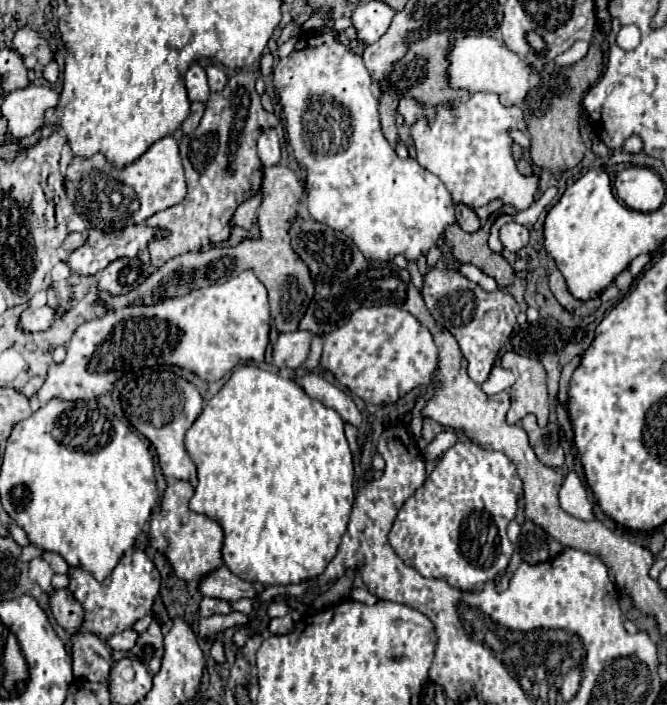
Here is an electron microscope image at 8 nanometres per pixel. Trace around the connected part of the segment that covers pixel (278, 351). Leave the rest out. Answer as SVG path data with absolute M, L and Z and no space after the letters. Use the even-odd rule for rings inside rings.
M294 330L280 334L278 342L274 344L274 364L278 368L290 368L290 364L304 364L310 352L312 334L304 330Z

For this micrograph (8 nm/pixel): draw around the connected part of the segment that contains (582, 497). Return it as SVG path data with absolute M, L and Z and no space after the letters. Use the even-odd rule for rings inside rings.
M568 472L560 488L560 505L572 516L589 521L595 518L593 506L586 496L586 486L576 472Z

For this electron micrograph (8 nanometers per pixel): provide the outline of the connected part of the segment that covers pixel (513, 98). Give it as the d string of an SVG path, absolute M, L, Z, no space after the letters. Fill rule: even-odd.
M464 36L450 42L448 48L446 80L450 88L462 88L468 92L494 92L502 104L520 104L530 90L530 80L536 76L536 68L524 64L516 52L492 36Z

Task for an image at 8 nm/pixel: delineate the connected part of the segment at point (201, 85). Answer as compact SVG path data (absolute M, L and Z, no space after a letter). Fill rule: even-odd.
M194 64L186 76L184 76L184 82L186 82L186 90L188 90L188 98L192 102L206 102L208 100L208 94L210 94L210 88L208 88L208 82L206 82L206 72L202 66Z

